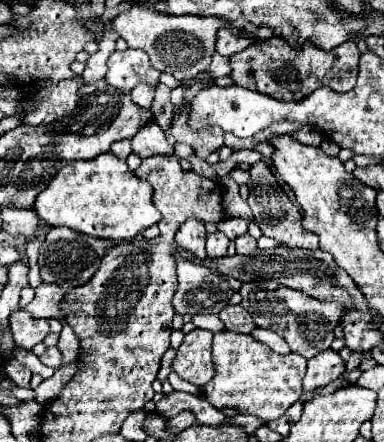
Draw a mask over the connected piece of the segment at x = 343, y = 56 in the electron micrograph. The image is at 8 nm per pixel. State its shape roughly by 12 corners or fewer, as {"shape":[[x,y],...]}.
{"shape":[[282,38],[232,54],[236,86],[302,100],[352,90],[360,50]]}

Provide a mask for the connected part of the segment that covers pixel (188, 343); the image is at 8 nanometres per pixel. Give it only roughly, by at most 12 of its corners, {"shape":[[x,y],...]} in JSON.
{"shape":[[188,332],[172,368],[202,388],[214,374],[212,332]]}

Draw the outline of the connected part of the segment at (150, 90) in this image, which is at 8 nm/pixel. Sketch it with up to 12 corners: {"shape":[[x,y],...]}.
{"shape":[[138,84],[132,102],[150,108],[154,86]]}

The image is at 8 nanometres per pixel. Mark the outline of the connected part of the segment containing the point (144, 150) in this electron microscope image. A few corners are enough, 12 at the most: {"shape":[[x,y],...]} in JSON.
{"shape":[[152,120],[134,138],[140,158],[172,154],[162,128]]}

